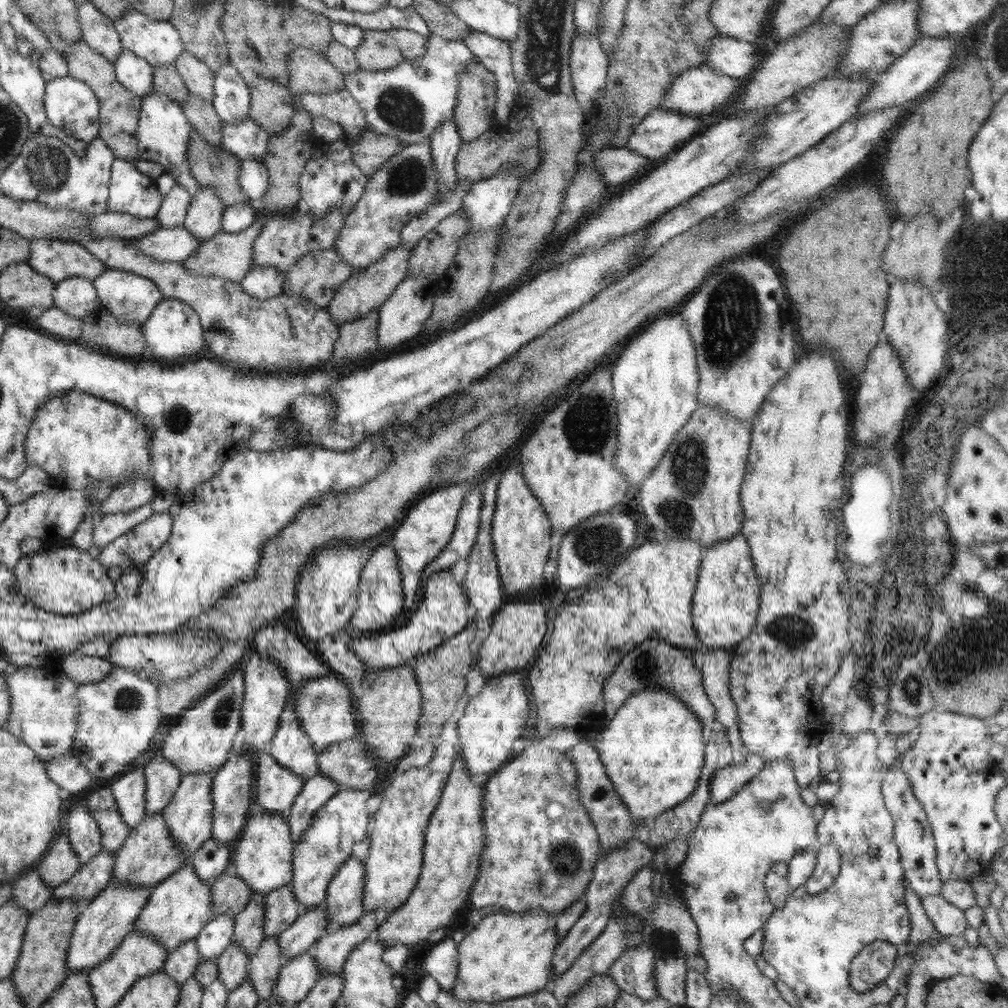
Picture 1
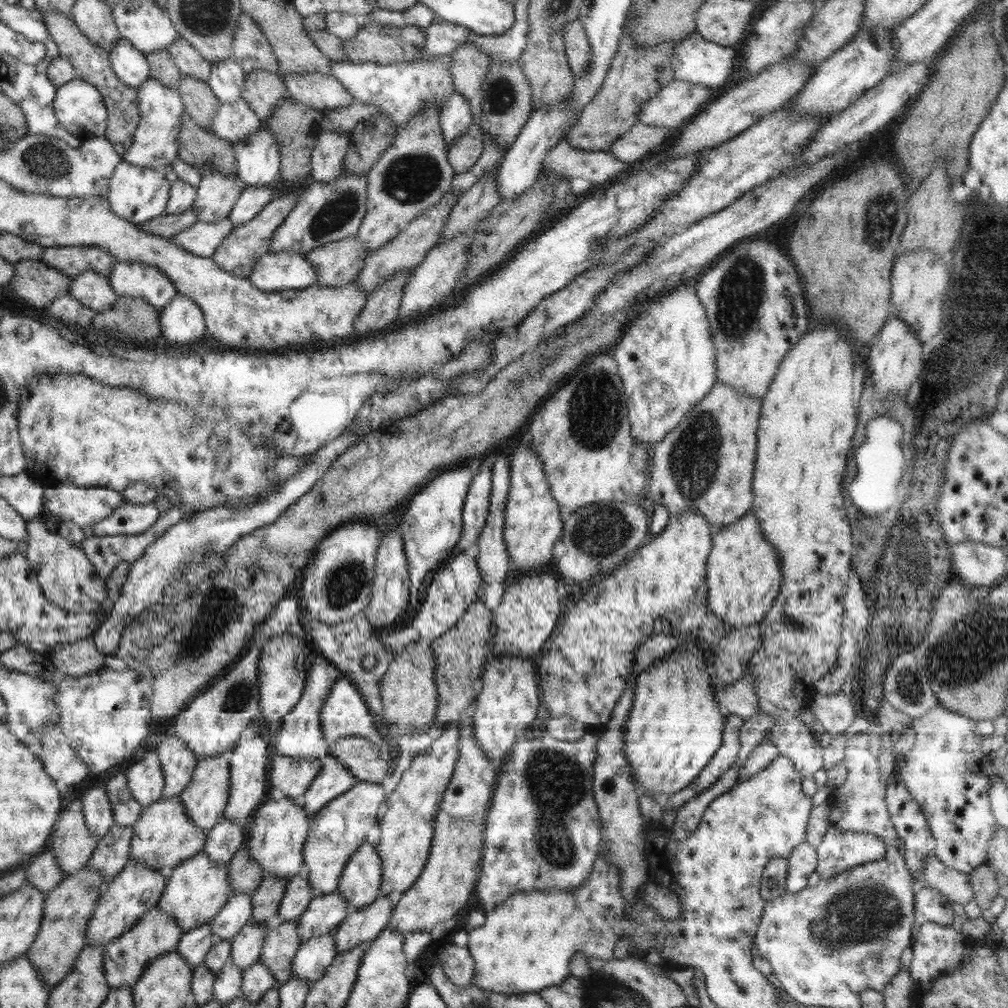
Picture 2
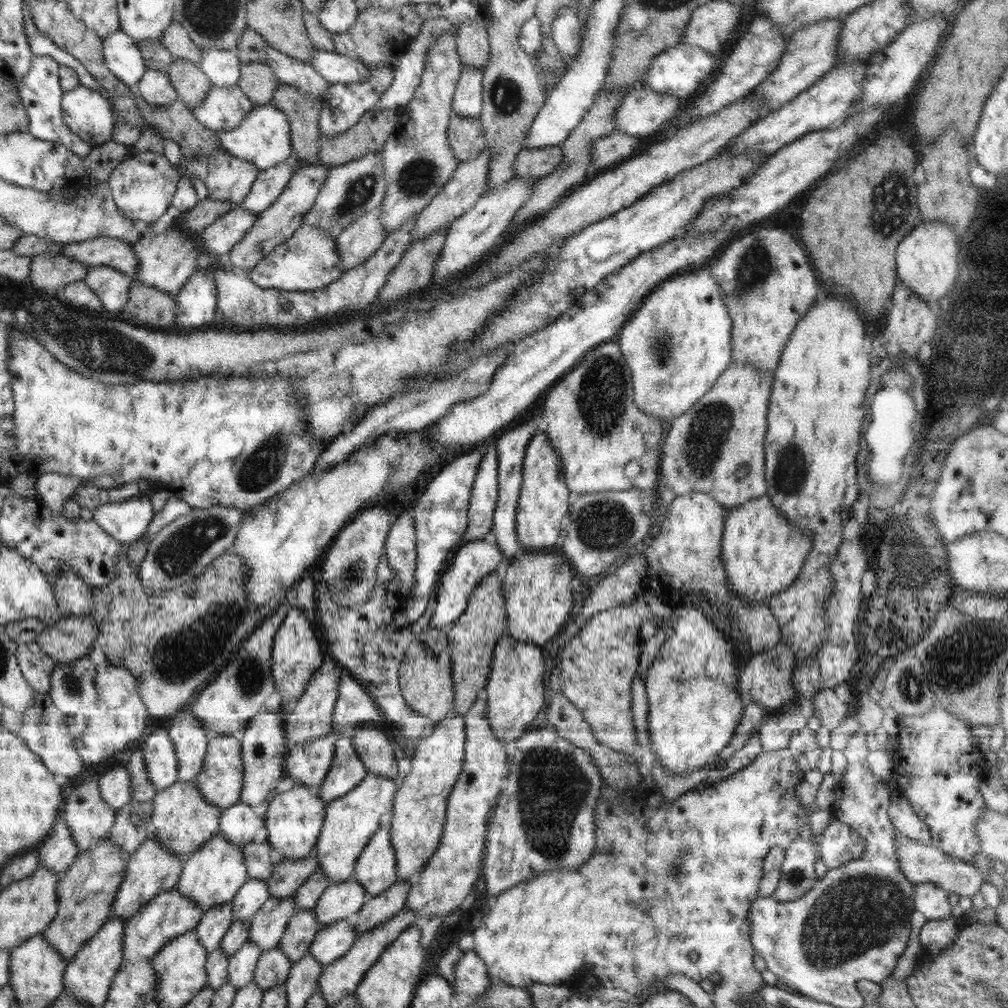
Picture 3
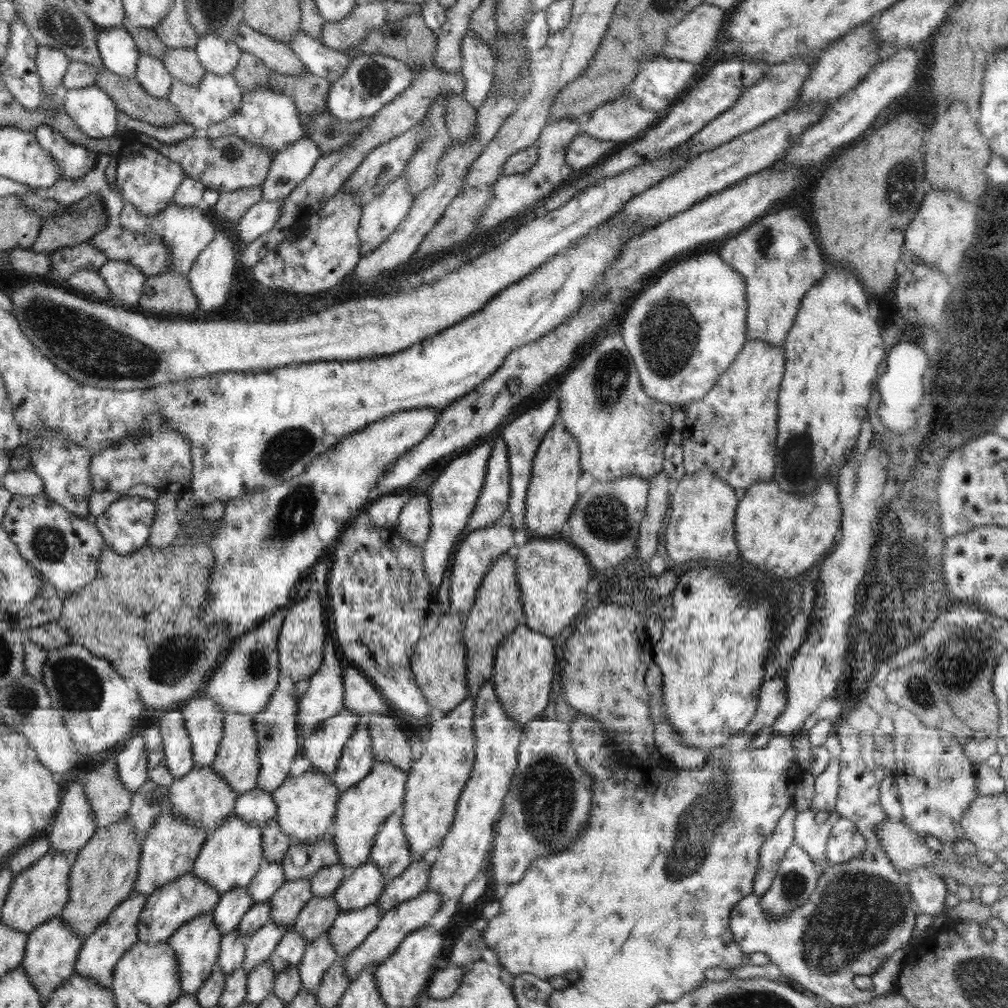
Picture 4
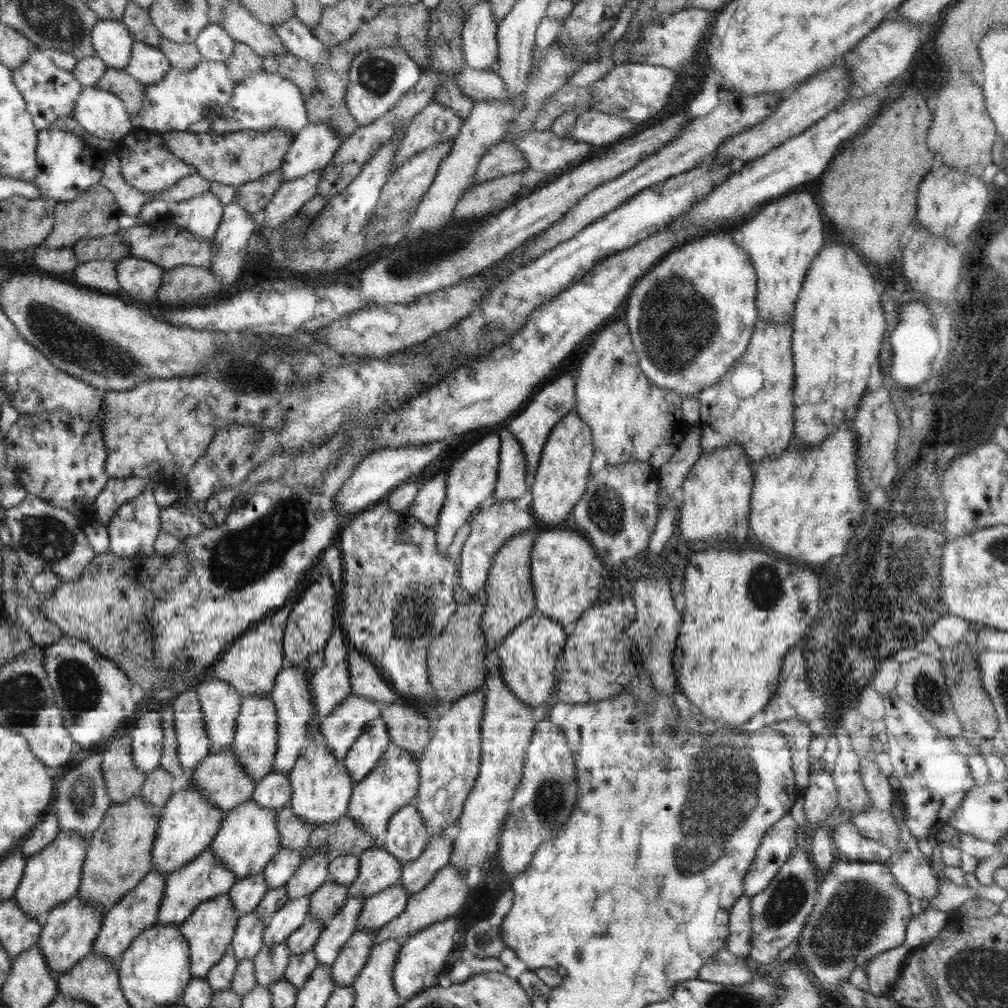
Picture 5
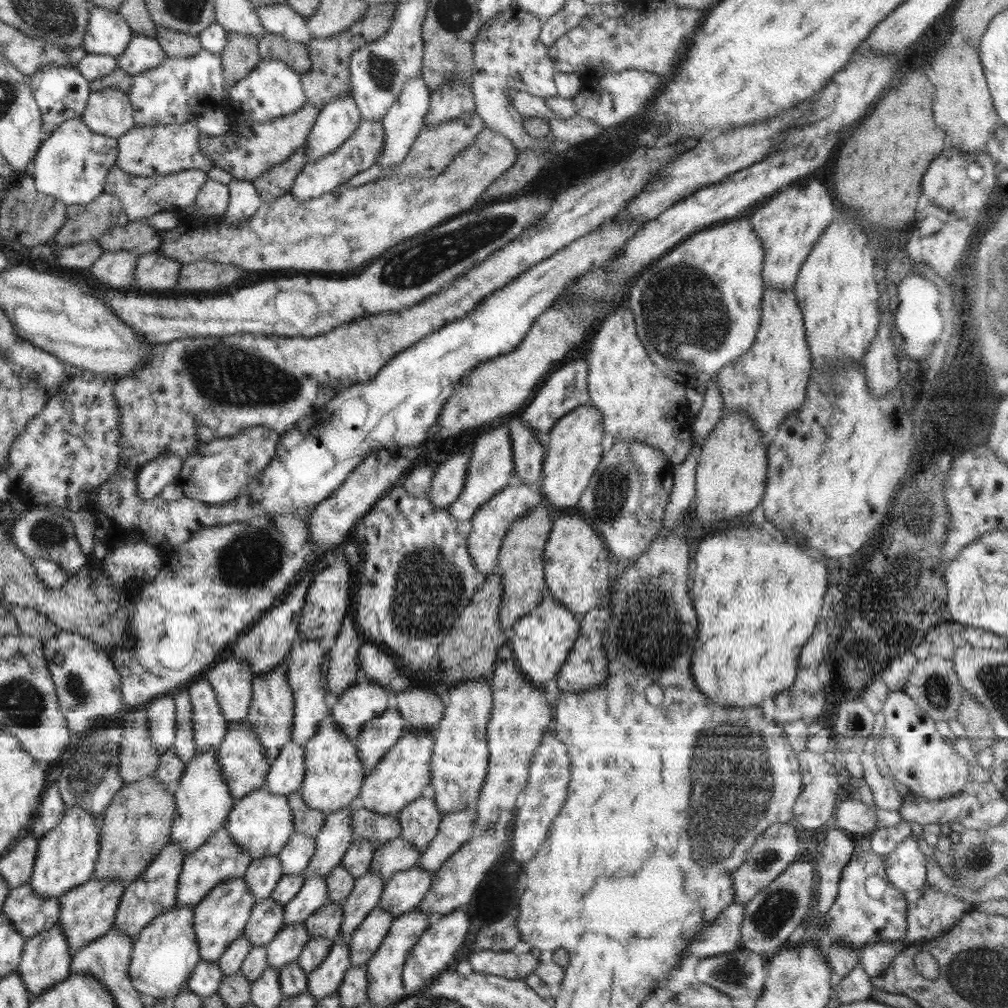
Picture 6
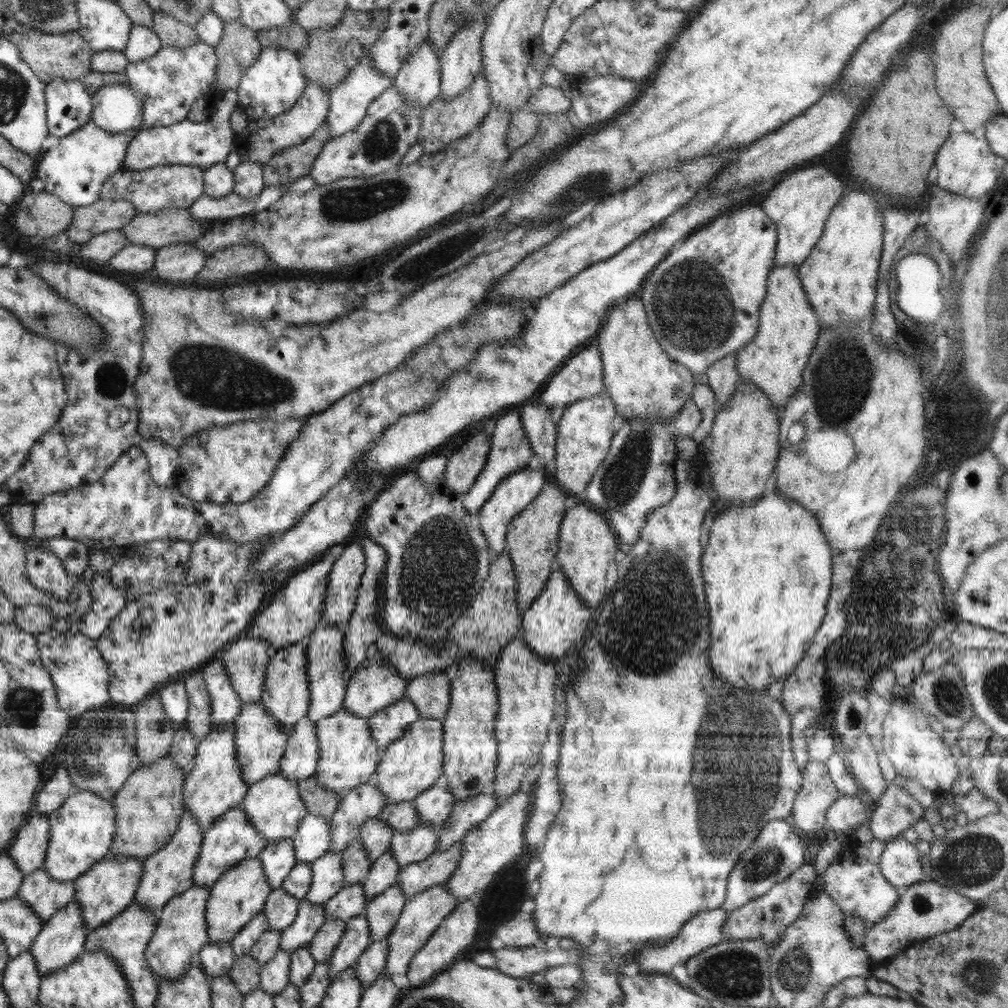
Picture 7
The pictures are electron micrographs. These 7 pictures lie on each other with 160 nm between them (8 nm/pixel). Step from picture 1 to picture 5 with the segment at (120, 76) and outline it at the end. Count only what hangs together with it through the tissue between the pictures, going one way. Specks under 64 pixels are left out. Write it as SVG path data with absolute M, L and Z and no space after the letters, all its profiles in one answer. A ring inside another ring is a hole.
M98 19L91 32L91 41L96 55L105 62L107 68L127 67L135 40L120 19Z

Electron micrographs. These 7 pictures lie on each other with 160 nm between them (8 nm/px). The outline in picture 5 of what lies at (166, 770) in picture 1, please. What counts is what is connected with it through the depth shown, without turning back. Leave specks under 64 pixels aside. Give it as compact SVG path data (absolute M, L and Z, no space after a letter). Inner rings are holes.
M218 678L194 686L204 715L206 733L211 737L209 751L218 752L234 740L242 695Z

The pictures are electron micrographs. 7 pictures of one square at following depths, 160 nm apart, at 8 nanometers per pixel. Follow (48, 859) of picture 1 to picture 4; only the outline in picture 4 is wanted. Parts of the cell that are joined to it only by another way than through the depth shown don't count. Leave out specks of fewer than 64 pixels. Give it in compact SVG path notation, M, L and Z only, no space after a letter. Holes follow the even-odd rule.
M117 756L106 759L100 767L92 770L92 772L88 772L85 776L85 780L85 793L93 810L93 819L98 828L118 823L127 816L129 808L131 807L133 794L130 793L128 789L124 789L124 785L120 782L117 773Z

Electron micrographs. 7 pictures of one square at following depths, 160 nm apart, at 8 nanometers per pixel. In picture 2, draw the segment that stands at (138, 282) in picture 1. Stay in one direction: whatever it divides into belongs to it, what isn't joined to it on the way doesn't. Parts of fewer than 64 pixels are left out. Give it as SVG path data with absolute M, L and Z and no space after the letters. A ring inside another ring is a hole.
M117 262L108 277L118 297L144 299L158 312L177 296L171 278L143 262Z

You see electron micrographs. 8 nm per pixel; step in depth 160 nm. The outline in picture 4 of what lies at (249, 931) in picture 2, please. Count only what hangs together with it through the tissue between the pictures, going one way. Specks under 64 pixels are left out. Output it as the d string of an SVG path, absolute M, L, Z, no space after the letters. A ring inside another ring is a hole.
M310 878L286 880L269 898L270 919L274 924L284 927L286 933L293 931L293 922L302 907L313 897Z

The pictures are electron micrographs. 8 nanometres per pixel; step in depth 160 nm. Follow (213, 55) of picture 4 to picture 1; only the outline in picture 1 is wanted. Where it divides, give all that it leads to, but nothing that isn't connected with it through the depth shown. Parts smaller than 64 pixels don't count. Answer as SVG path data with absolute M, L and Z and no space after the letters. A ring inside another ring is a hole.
M229 62L214 72L213 93L211 101L222 121L235 122L249 118L250 86Z

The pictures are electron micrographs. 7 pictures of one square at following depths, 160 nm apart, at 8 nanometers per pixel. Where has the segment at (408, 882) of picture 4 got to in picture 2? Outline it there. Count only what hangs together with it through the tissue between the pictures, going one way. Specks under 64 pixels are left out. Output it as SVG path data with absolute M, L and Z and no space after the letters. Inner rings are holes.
M382 894L372 904L351 910L335 930L337 952L342 954L357 946L366 947L382 930L387 929L392 911L388 895Z

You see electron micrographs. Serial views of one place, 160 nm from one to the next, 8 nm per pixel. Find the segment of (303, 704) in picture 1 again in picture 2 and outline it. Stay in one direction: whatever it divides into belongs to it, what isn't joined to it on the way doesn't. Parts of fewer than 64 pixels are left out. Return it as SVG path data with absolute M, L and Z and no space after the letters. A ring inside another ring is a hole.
M341 676L334 682L330 694L325 698L322 705L322 733L330 743L344 737L360 737L373 742L379 750L384 750L384 760L396 764L398 760L397 750L391 739L378 725L378 719L374 719L365 703L364 697L360 695L357 688L350 680Z

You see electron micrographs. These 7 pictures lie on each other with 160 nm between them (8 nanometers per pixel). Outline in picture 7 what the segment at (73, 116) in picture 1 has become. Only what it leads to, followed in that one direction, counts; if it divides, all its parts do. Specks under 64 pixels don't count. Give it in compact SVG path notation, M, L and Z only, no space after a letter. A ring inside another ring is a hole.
M125 84L101 86L91 96L91 121L111 133L123 133L143 124L143 104Z

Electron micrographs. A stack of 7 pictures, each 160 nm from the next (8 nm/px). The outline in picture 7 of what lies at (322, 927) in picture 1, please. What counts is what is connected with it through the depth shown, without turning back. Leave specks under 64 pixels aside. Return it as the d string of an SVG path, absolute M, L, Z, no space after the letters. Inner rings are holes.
M420 822L414 829L407 832L394 832L389 846L396 862L402 866L428 858L438 850L438 831L433 830L431 822Z

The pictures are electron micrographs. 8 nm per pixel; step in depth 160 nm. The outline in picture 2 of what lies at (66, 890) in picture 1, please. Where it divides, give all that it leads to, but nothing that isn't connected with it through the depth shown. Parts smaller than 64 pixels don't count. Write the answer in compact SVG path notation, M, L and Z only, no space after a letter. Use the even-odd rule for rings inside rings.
M115 822L99 840L97 848L89 858L89 868L97 870L104 877L106 885L129 862L132 835L133 824L122 826Z

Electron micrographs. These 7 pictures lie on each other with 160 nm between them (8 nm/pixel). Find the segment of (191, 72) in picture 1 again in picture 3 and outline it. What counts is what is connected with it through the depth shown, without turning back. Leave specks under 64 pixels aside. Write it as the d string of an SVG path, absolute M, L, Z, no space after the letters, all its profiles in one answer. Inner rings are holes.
M175 20L168 25L166 32L158 40L171 52L173 58L183 58L196 65L200 64L201 48Z

